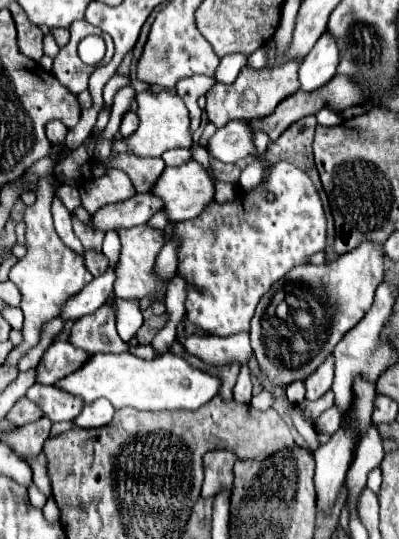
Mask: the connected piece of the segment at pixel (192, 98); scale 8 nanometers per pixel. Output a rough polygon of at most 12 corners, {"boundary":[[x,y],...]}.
{"boundary":[[192,76],[176,84],[176,92],[188,108],[190,132],[198,129],[202,110],[198,98],[216,78]]}

